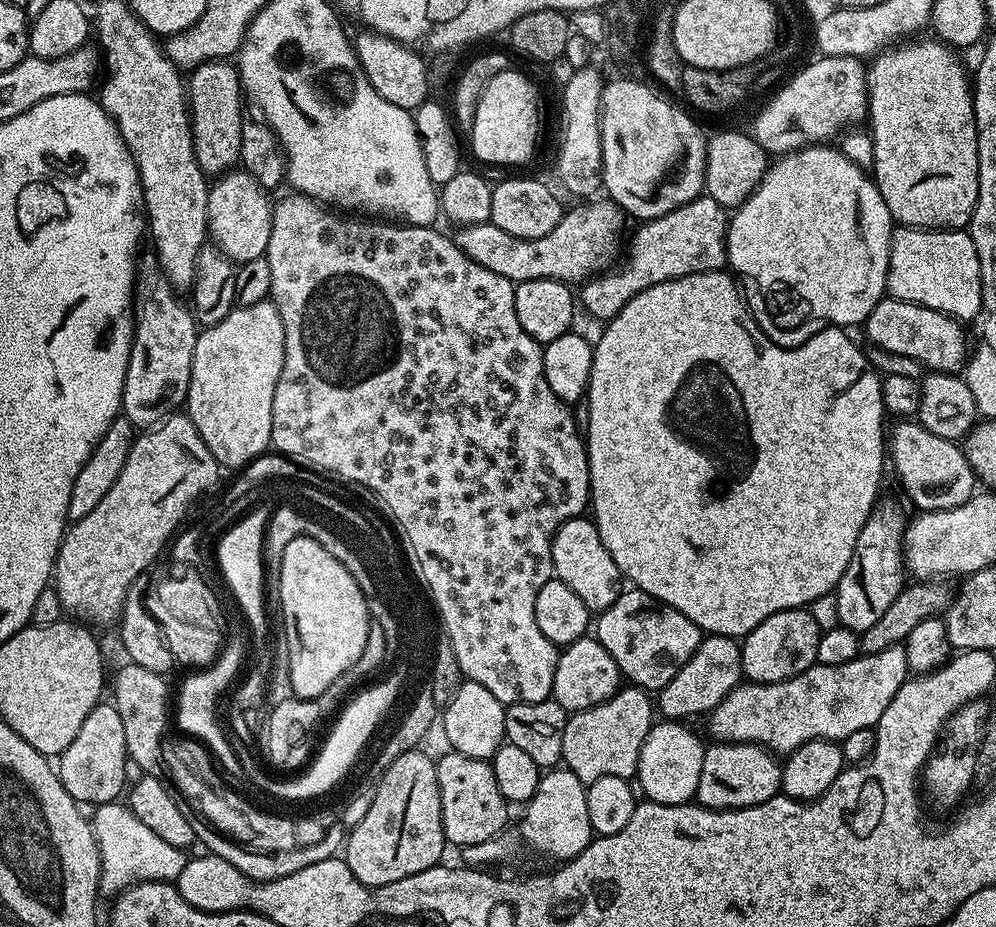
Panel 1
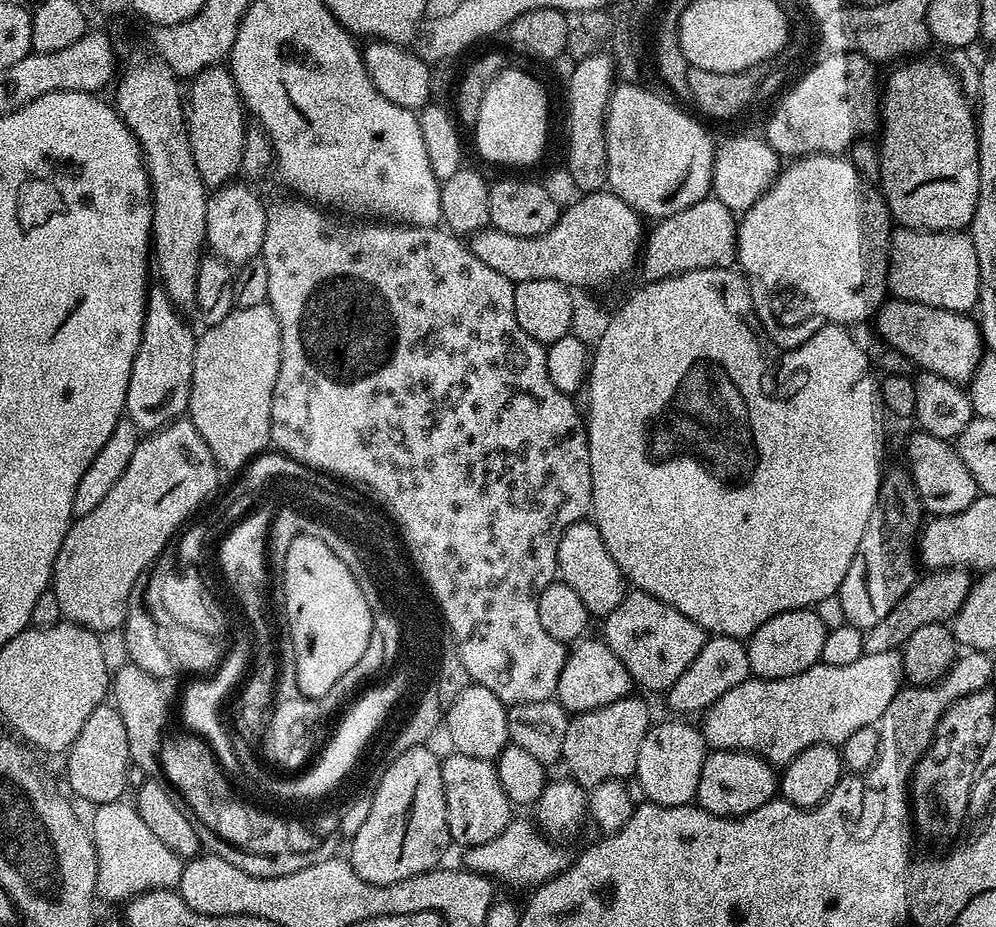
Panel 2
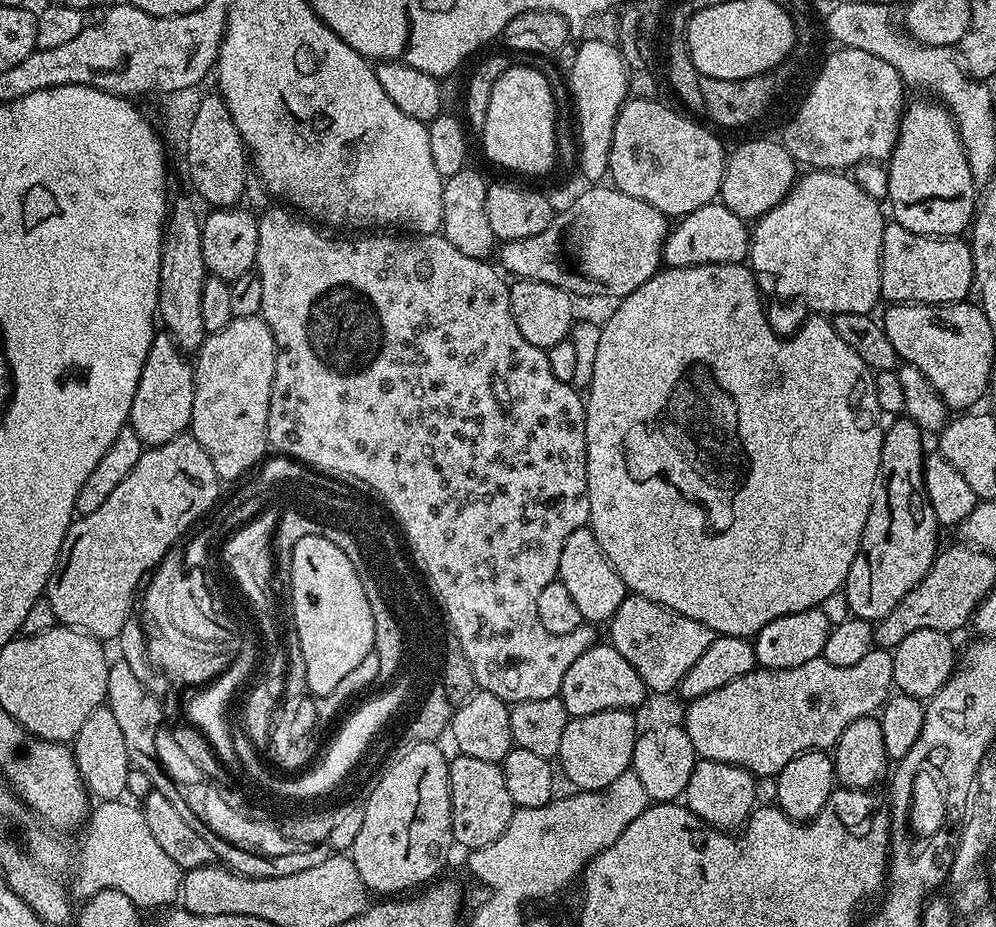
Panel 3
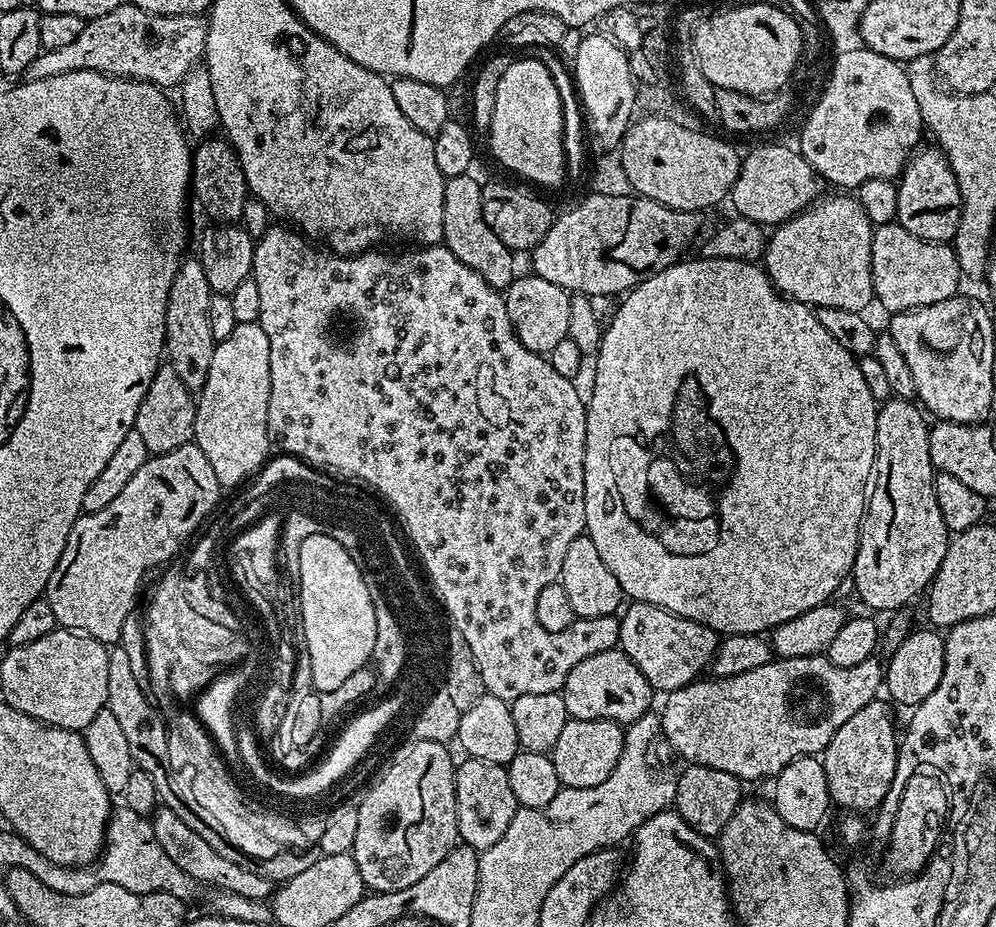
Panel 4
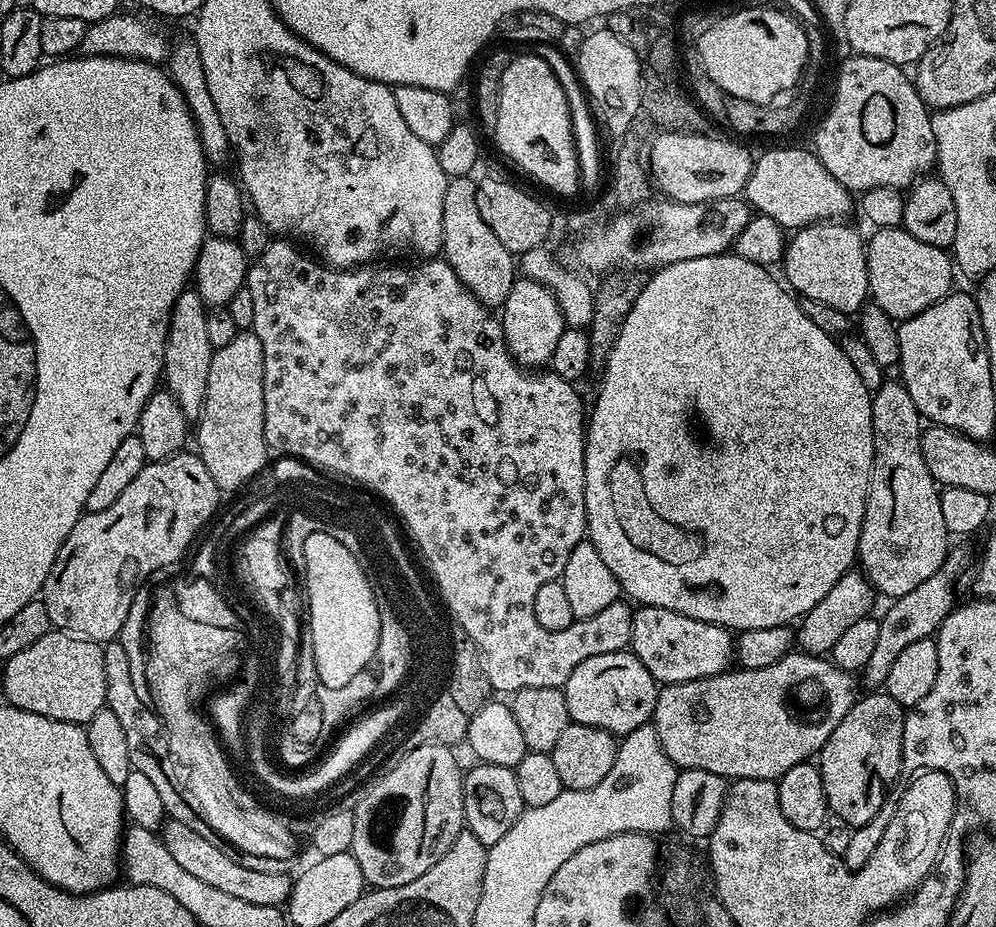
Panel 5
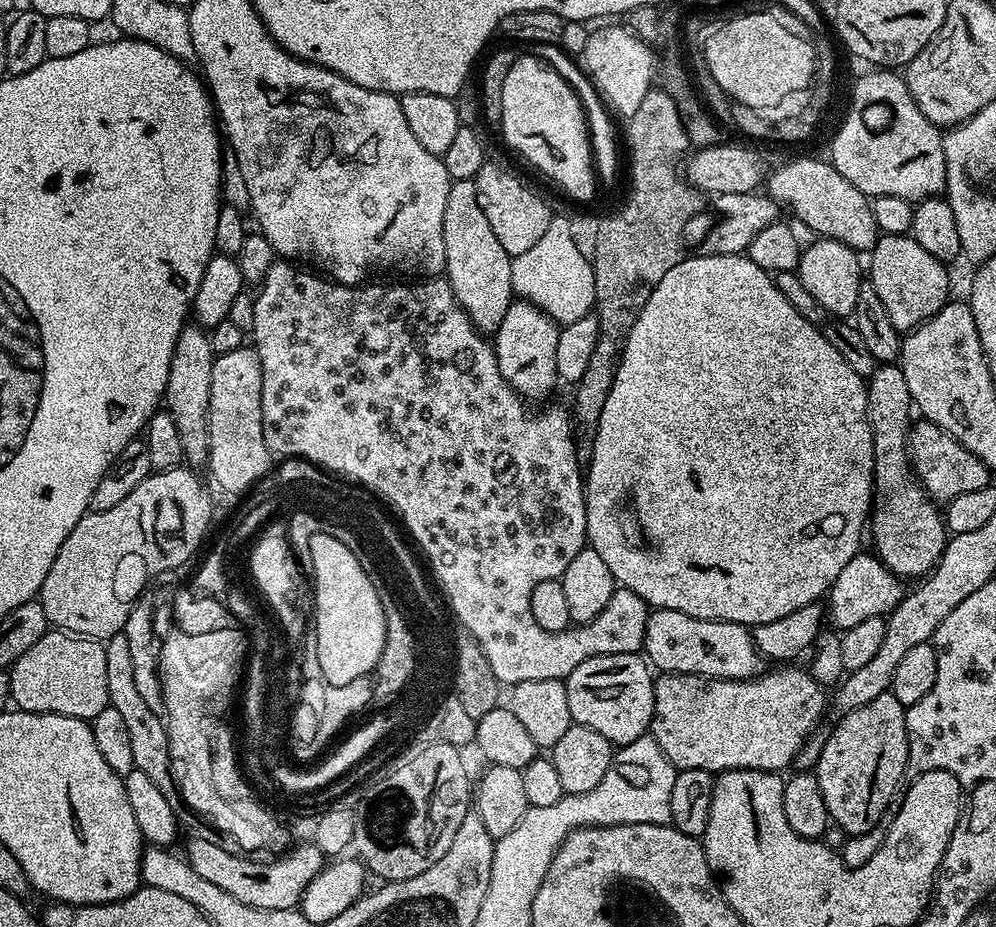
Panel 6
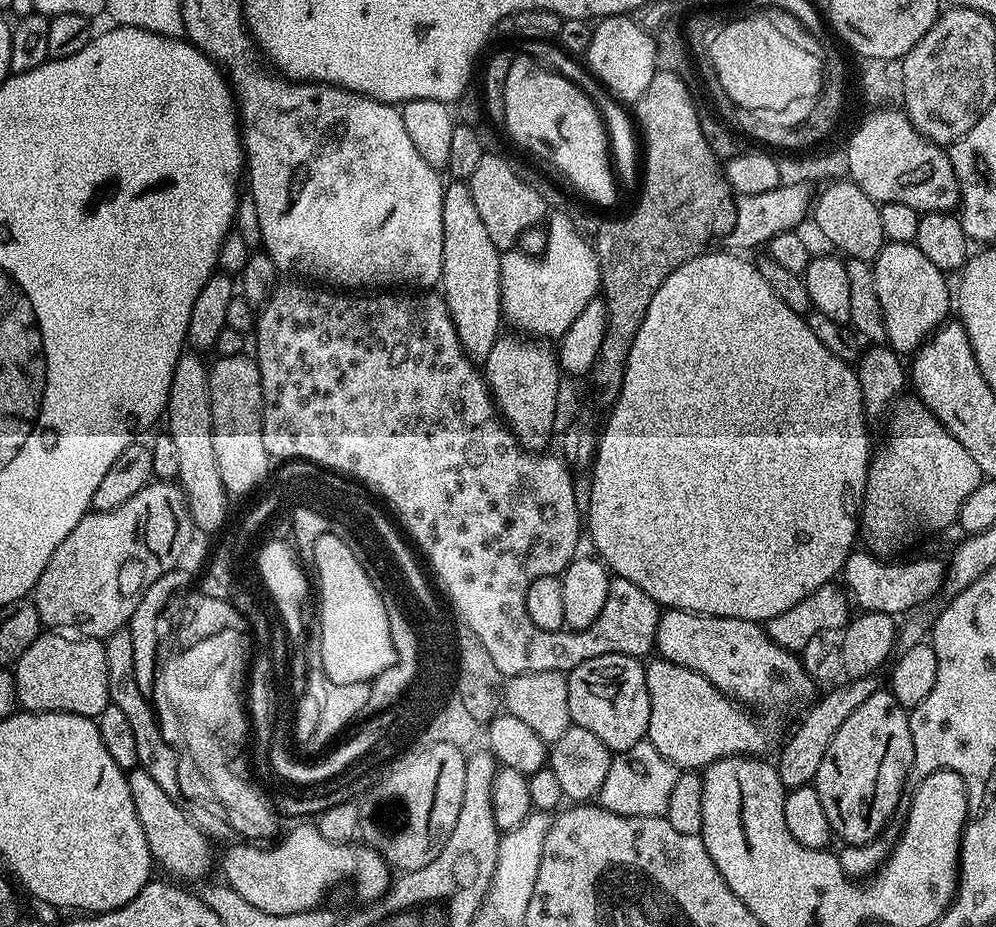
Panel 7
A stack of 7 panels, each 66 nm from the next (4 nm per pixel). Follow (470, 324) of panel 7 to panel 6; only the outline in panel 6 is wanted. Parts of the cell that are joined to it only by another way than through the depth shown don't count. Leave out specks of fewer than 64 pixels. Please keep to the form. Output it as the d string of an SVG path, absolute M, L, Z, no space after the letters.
M453 180L446 194L446 214L442 214L442 238L446 277L454 298L462 306L470 322L481 334L495 334L506 318L506 310L514 303L512 291L512 257L502 250L490 227L482 206L478 206L475 180Z

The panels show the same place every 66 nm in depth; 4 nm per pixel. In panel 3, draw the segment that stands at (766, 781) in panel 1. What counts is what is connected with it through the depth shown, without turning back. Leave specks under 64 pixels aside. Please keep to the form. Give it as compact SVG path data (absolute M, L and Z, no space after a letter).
M697 759L690 774L690 782L686 782L682 803L703 824L721 830L736 830L747 821L757 807L756 784L758 784L757 777L744 768L726 762Z

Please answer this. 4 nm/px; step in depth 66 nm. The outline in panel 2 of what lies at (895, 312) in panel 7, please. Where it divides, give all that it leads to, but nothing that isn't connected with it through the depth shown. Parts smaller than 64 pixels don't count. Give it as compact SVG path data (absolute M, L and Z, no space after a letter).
M905 227L896 231L891 233L888 245L888 292L898 300L971 313L980 299L978 254L971 235L963 231L926 232Z

